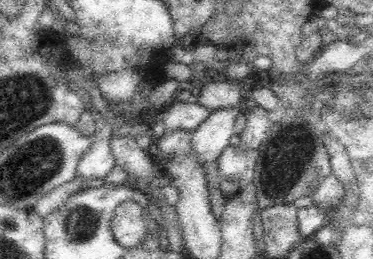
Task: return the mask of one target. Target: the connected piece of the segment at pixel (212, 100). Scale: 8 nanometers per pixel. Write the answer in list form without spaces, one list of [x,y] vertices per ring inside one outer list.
[[[211,82],[199,94],[197,104],[210,111],[235,109],[241,102],[241,92],[231,82]]]

